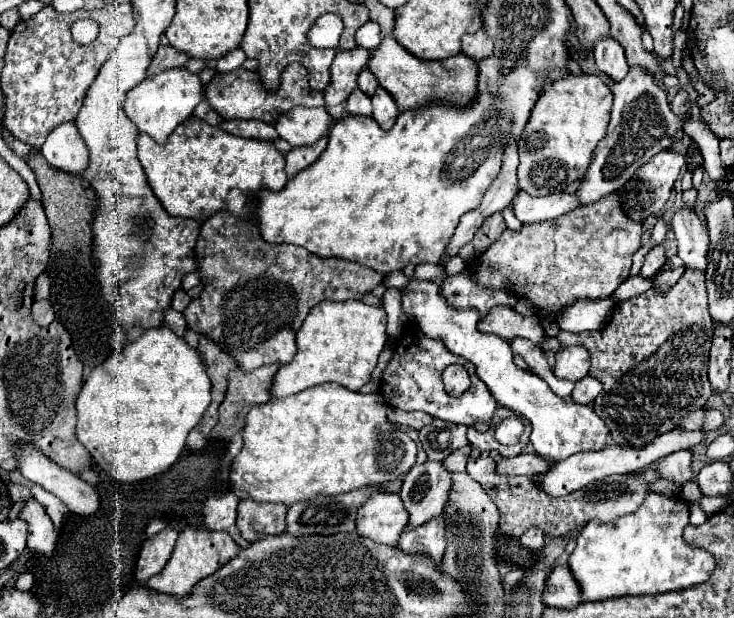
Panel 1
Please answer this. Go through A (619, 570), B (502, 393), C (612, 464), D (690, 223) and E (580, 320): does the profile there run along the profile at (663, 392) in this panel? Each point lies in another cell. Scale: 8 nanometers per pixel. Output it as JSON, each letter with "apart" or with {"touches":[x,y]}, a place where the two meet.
{"A":"apart","B":{"touches":[601,419]},"C":{"touches":[648,442]},"D":{"touches":[695,269]},"E":{"touches":[591,329]}}

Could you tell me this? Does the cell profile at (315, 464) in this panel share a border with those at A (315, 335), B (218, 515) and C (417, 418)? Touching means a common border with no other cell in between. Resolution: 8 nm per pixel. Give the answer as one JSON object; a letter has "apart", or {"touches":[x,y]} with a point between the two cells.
{"A":{"touches":[317,385]},"B":{"touches":[234,494]},"C":{"touches":[388,418]}}

